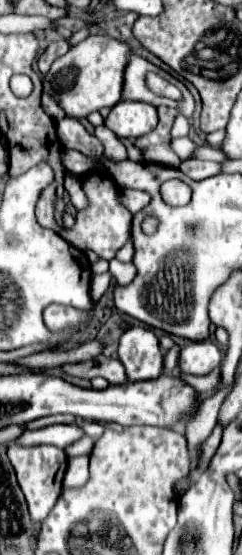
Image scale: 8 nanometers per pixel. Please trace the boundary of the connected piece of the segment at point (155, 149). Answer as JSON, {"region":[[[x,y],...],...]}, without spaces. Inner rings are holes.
{"region":[[[158,107],[158,125],[152,133],[140,137],[136,141],[138,149],[144,149],[144,161],[152,161],[152,163],[162,163],[168,167],[178,167],[180,165],[180,157],[170,149],[170,127],[174,117],[178,115],[176,109],[170,107]]]}

